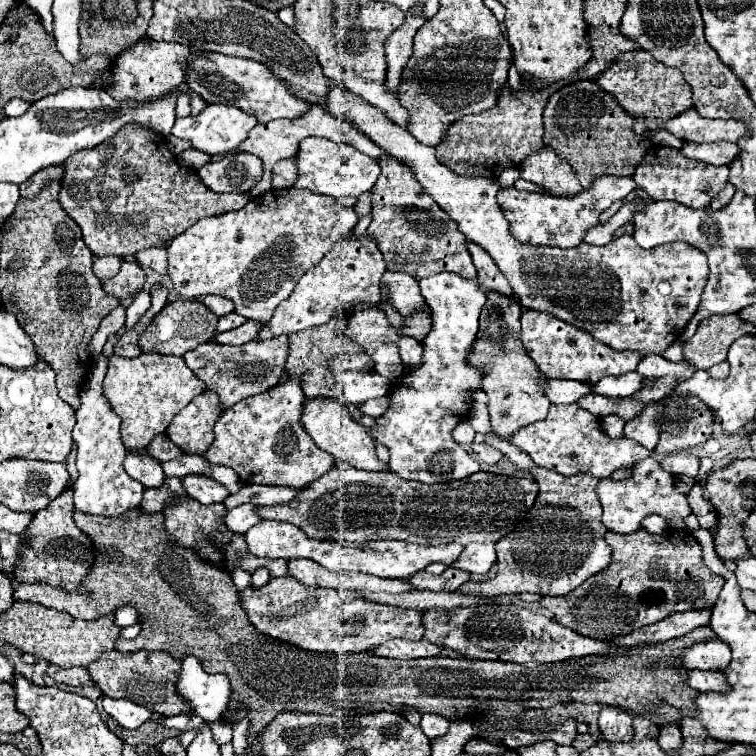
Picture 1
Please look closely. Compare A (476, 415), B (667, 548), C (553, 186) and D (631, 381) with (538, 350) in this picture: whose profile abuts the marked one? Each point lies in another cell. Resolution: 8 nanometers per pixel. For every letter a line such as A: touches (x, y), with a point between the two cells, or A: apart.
A: apart
B: apart
C: apart
D: touches (613, 375)

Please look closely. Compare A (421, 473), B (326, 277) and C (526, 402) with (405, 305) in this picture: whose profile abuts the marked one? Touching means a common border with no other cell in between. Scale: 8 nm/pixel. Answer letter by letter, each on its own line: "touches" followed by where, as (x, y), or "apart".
A: touches (421, 294)
B: touches (381, 279)
C: apart

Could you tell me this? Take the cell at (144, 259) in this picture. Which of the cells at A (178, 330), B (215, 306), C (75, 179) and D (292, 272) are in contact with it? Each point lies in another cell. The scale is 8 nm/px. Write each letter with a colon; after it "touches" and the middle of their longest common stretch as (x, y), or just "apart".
A: apart
B: apart
C: touches (150, 247)
D: touches (167, 260)

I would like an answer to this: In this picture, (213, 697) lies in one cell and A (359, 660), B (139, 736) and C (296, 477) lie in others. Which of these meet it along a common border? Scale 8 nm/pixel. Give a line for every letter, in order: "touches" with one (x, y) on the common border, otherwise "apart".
A: touches (214, 675)
B: apart
C: apart

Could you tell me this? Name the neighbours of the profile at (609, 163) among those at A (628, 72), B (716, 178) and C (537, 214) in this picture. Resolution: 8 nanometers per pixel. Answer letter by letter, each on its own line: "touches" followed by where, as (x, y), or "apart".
A: touches (614, 97)
B: touches (642, 160)
C: touches (606, 175)

